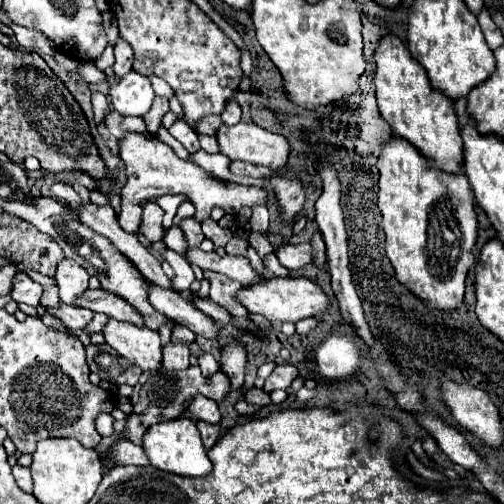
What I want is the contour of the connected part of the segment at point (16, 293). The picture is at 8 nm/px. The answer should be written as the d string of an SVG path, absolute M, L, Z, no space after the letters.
M16 273L16 281L14 281L14 287L12 287L12 299L16 303L26 303L26 305L32 305L32 307L38 307L40 305L40 297L42 297L42 285L32 281L26 273Z

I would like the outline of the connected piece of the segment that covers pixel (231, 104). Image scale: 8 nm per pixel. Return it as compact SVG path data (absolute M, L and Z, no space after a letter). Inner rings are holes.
M234 91L232 99L226 103L226 109L224 109L224 113L222 113L222 121L224 121L226 125L236 125L236 123L240 123L240 117L242 117L242 107L240 107L238 101L236 101L236 93L238 93L238 91Z

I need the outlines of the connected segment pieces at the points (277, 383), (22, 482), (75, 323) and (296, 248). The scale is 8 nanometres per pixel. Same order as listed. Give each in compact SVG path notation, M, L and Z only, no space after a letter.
M288 363L278 365L278 367L272 371L272 375L266 379L264 391L270 393L270 391L274 391L274 389L286 389L296 375L298 375L298 367L288 365Z
M14 465L12 467L12 473L16 477L18 487L24 489L26 493L32 493L32 475L30 475L30 469L28 467L22 467L22 465Z
M64 303L58 309L48 309L48 313L62 319L62 323L70 329L84 329L92 321L92 315L94 315L90 309L72 307L72 305L64 305Z
M298 243L298 245L282 245L276 249L276 255L280 259L280 263L286 269L300 269L304 265L310 265L314 261L312 255L312 245L310 243Z

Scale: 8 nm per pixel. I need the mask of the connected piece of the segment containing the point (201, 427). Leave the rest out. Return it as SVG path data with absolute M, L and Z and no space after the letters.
M196 421L198 425L198 431L202 435L202 443L206 449L210 449L216 441L218 441L218 435L220 435L220 427L218 425L210 425L206 421Z

